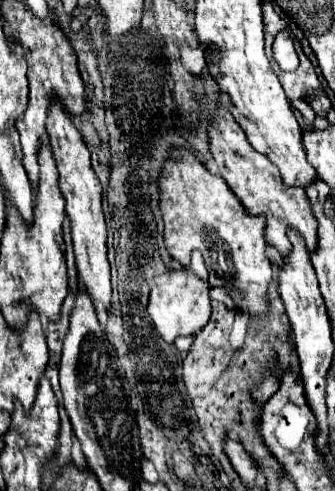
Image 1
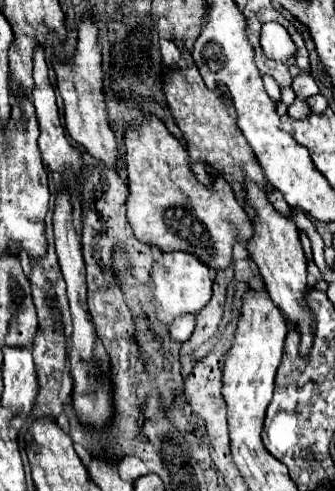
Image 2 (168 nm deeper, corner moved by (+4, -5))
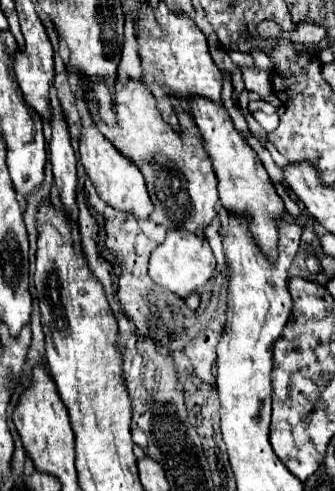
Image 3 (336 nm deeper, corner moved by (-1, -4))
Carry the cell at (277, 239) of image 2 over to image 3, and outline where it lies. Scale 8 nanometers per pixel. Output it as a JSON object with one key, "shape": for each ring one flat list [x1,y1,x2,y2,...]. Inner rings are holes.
{"shape":[[192,96,188,102,188,108,200,130,200,136,204,142,204,152,212,160,212,168,218,178,218,192,220,192,222,206,238,216,250,218,250,232,256,238,256,244,268,258,276,260,278,220,282,220,284,204,282,204,280,196,276,194,266,168,262,166,256,152,238,134,238,130,232,124,232,118,224,106,212,102,204,96,202,98]]}

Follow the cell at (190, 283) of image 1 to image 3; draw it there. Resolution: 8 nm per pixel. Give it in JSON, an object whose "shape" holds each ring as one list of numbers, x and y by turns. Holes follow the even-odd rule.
{"shape":[[182,228,166,232,166,240,152,252,150,264,148,264,148,272,152,280,176,292,180,298,186,298,192,290,200,292,204,284,212,278,214,268,216,268,216,260,214,260,210,244]]}

